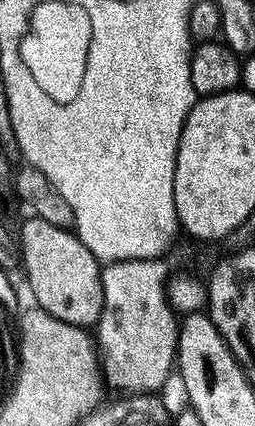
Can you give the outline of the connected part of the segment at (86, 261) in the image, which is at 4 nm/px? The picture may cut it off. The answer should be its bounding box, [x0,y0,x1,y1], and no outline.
[19,216,105,327]

